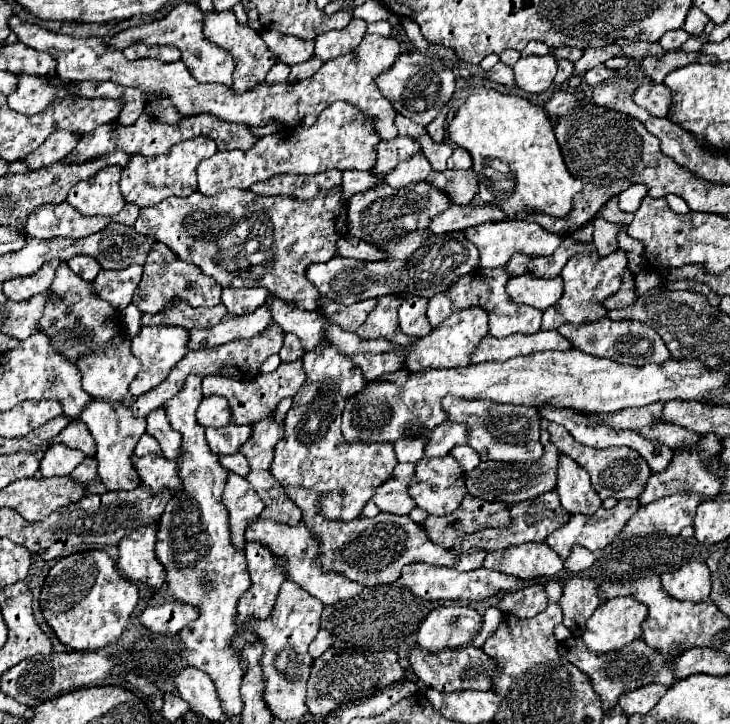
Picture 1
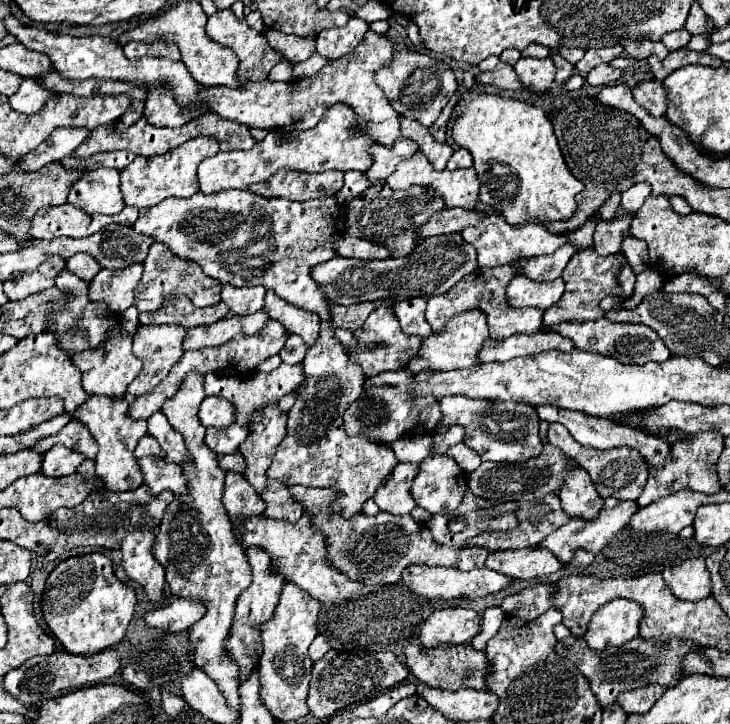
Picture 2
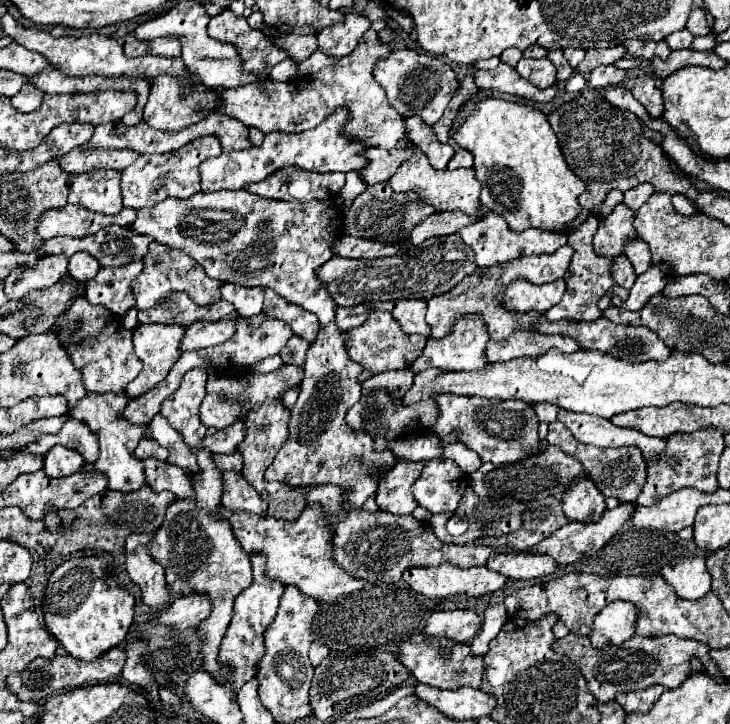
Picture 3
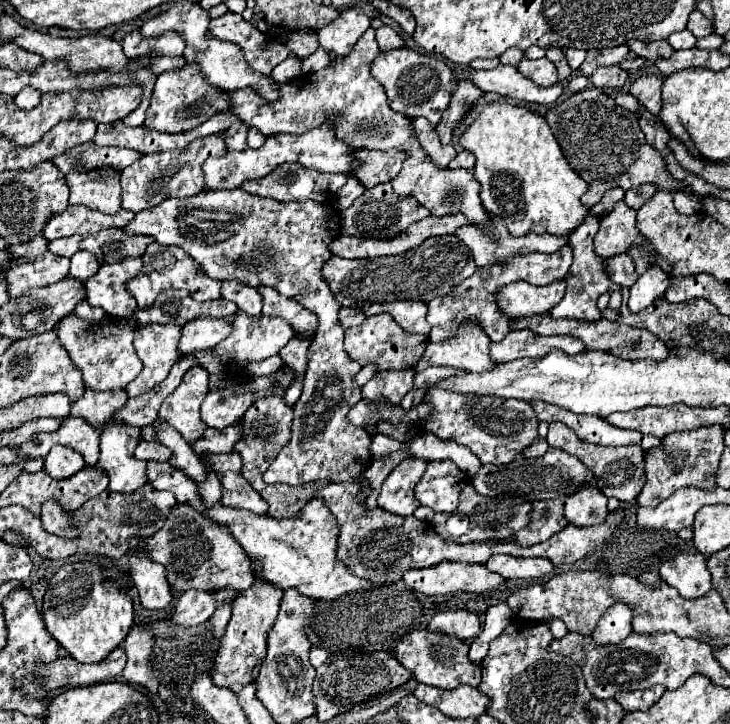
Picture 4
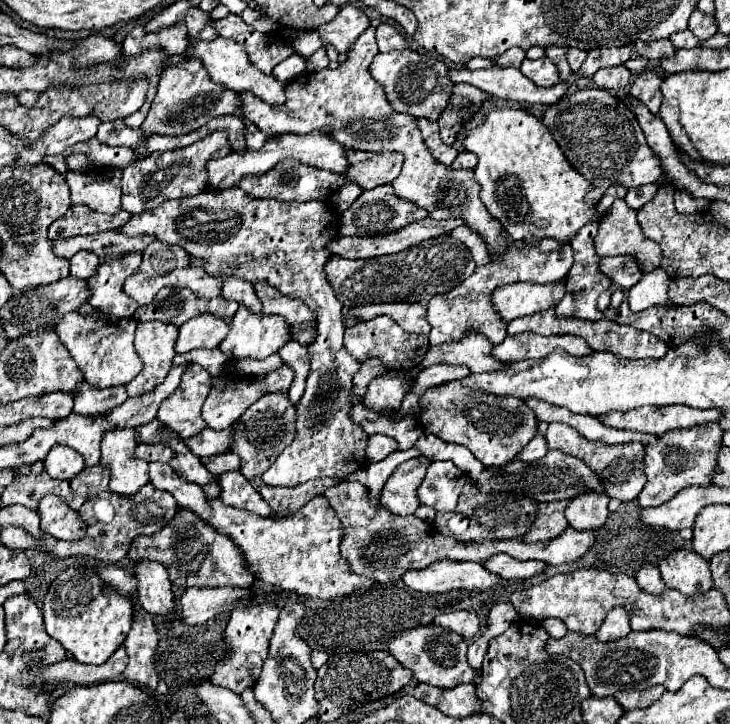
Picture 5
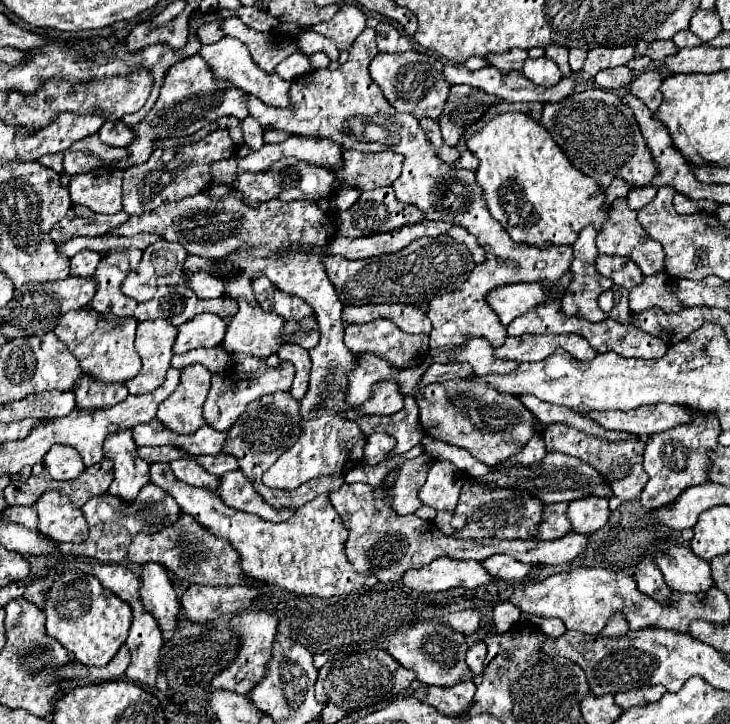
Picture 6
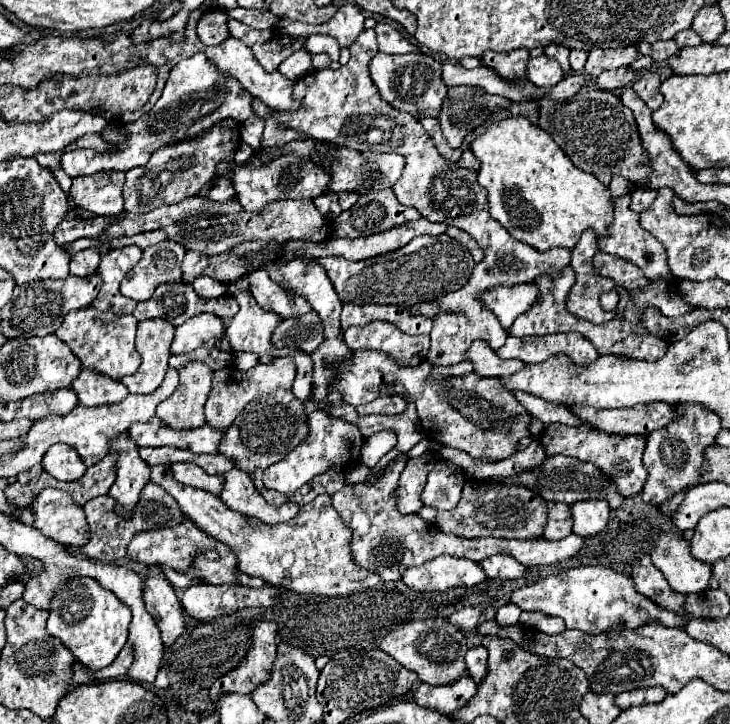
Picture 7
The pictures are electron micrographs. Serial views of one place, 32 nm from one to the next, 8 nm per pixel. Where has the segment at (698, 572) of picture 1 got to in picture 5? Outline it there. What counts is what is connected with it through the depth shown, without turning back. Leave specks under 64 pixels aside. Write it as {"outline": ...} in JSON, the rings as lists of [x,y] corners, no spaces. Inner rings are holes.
{"outline":[[[674,550],[668,558],[658,562],[658,568],[666,586],[680,590],[682,594],[694,596],[712,588],[708,560],[692,550]]]}

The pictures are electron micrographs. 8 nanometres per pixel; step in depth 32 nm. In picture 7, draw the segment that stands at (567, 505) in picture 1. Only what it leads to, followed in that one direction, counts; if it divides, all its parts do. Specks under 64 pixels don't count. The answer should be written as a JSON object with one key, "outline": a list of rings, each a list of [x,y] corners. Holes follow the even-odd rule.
{"outline":[[[590,500],[590,502],[576,502],[570,506],[572,520],[574,520],[574,534],[582,538],[594,538],[600,534],[608,524],[608,504],[602,500]]]}

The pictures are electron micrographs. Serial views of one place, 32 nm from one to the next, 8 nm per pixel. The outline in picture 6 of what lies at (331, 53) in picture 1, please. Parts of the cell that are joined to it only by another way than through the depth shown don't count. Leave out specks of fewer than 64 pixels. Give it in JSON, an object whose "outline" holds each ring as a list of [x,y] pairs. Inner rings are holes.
{"outline":[[[344,4],[330,22],[318,24],[312,30],[334,40],[340,50],[348,50],[364,28],[366,28],[364,12],[354,4]]]}

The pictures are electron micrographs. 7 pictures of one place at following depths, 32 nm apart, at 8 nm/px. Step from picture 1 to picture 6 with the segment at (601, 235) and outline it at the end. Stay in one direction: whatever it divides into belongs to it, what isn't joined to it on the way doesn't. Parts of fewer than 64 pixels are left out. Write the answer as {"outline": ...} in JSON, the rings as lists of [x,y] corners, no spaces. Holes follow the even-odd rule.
{"outline":[[[626,202],[612,204],[610,218],[606,220],[602,232],[598,232],[598,238],[596,238],[598,252],[600,254],[614,254],[614,256],[632,258],[632,262],[644,272],[644,276],[654,276],[654,274],[666,272],[666,266],[664,266],[664,248],[654,238],[650,238],[644,232],[644,228],[638,224],[636,216],[638,214],[634,210],[630,210]]]}

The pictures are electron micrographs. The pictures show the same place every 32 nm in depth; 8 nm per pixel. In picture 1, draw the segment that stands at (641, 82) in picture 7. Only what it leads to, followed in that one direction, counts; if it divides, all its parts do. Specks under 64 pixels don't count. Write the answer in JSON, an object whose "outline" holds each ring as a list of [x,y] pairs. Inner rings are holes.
{"outline":[[[644,82],[634,90],[634,102],[652,116],[664,118],[670,110],[670,90],[658,82]]]}

